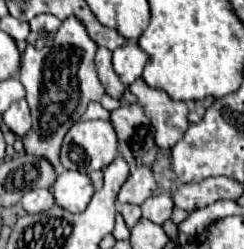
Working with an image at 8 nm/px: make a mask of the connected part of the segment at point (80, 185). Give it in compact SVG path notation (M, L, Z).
M64 171L58 175L52 193L56 197L56 205L68 209L70 213L80 213L94 195L94 183L86 173Z

